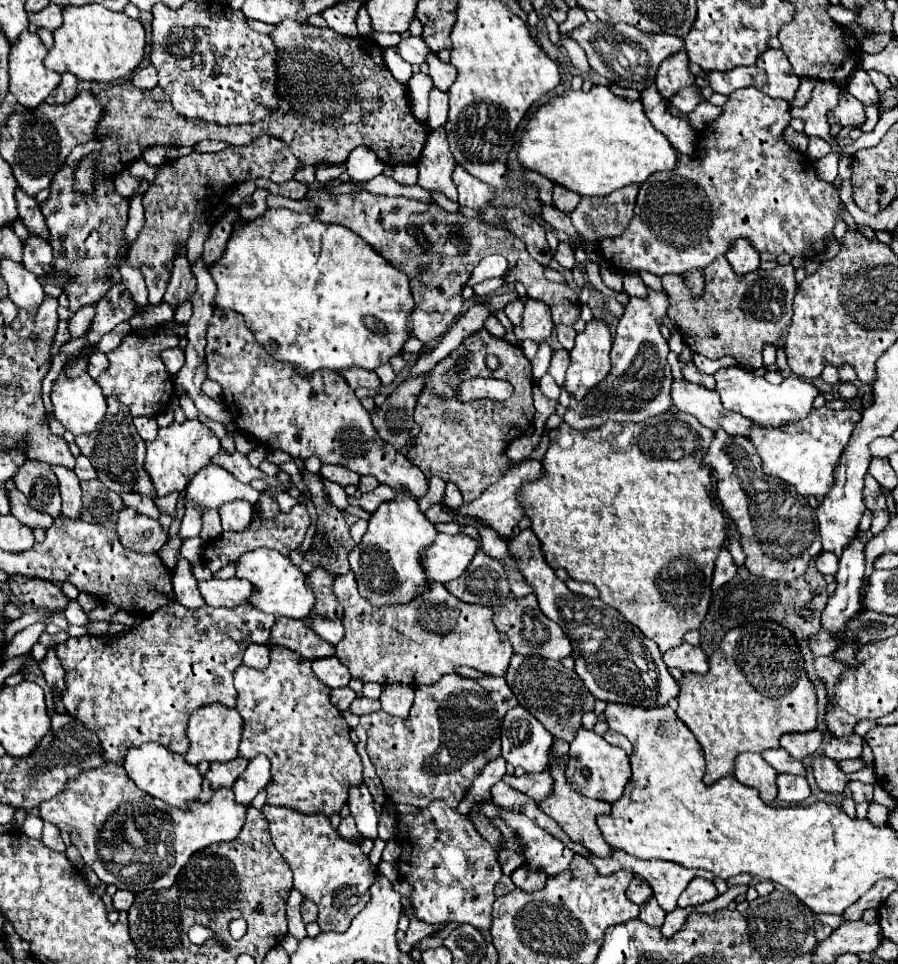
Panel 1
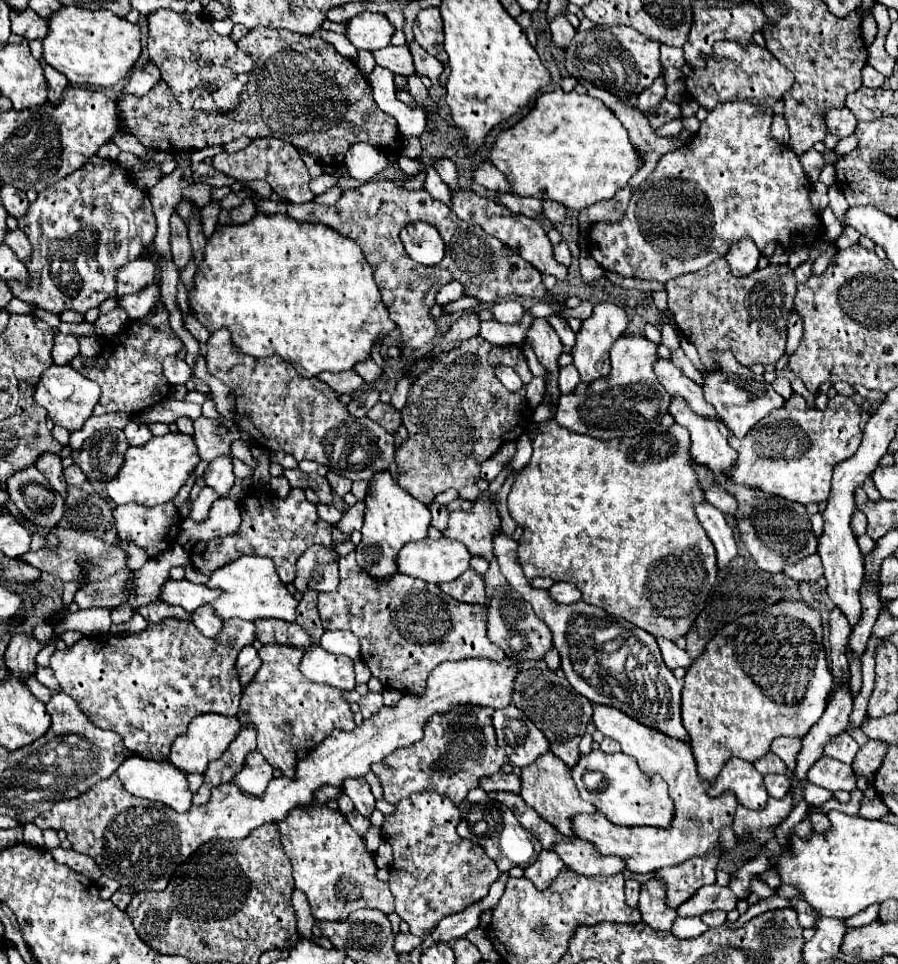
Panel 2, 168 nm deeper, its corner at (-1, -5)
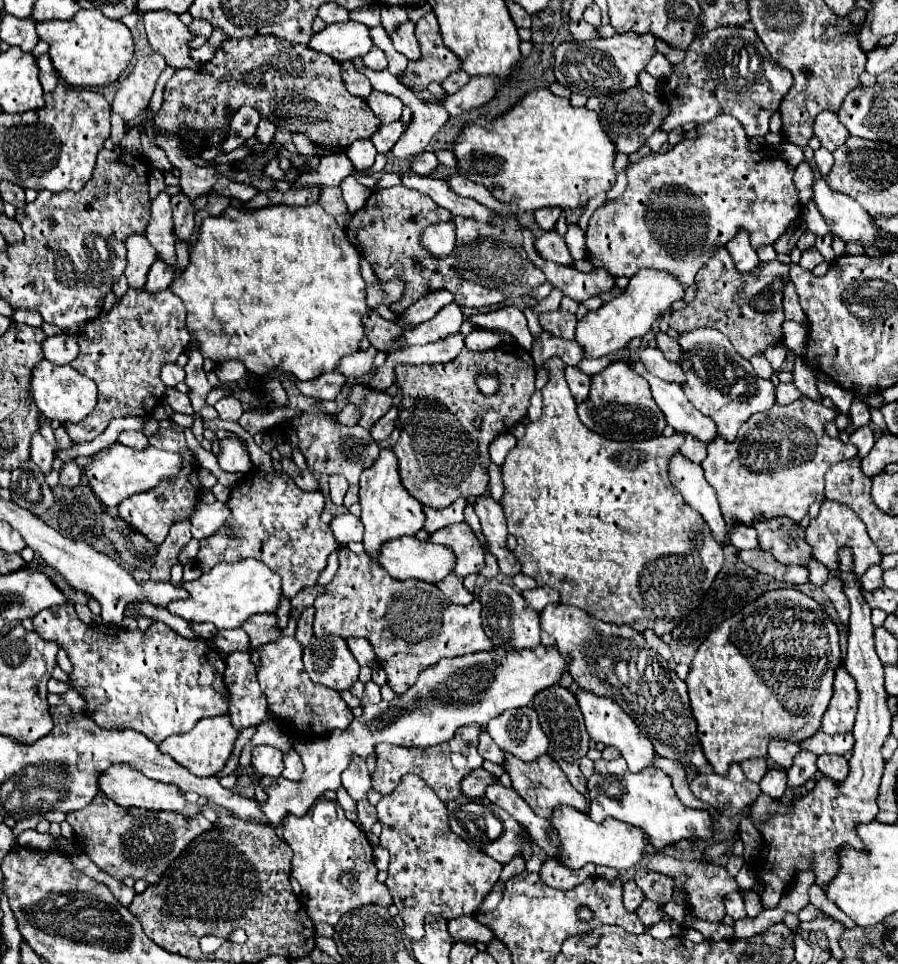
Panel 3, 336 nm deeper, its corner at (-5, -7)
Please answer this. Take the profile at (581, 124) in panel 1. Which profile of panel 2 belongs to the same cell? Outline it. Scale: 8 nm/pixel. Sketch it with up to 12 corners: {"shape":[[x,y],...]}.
{"shape":[[544,92],[490,160],[572,212],[642,164],[602,100]]}

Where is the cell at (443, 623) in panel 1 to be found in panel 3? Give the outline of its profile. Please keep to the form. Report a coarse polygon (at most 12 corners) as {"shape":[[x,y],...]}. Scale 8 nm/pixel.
{"shape":[[338,552],[314,636],[364,636],[404,694],[440,658],[492,650],[452,604]]}

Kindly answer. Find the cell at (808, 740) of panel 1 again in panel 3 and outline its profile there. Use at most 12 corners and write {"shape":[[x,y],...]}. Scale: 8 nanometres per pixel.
{"shape":[[770,740],[768,758],[784,770],[798,752],[798,744]]}

